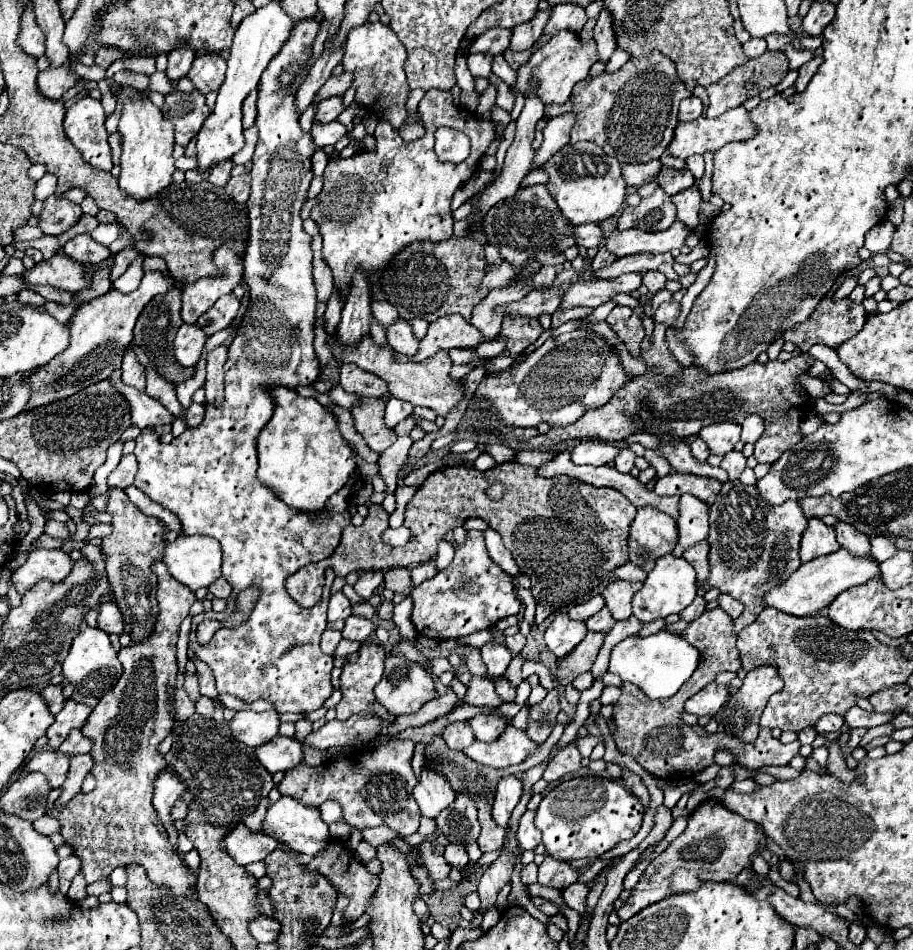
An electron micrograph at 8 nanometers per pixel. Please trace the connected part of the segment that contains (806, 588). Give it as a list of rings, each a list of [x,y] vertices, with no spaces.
[[[840,549],[832,555],[824,555],[814,561],[802,563],[800,569],[796,573],[792,573],[792,577],[788,577],[788,581],[772,587],[762,597],[762,601],[766,607],[774,607],[782,613],[796,615],[796,617],[808,617],[808,615],[820,613],[824,607],[828,607],[836,599],[836,595],[846,591],[848,587],[866,583],[868,579],[880,579],[880,577],[882,577],[880,565],[874,559],[860,559],[860,557],[854,557],[848,551]]]

